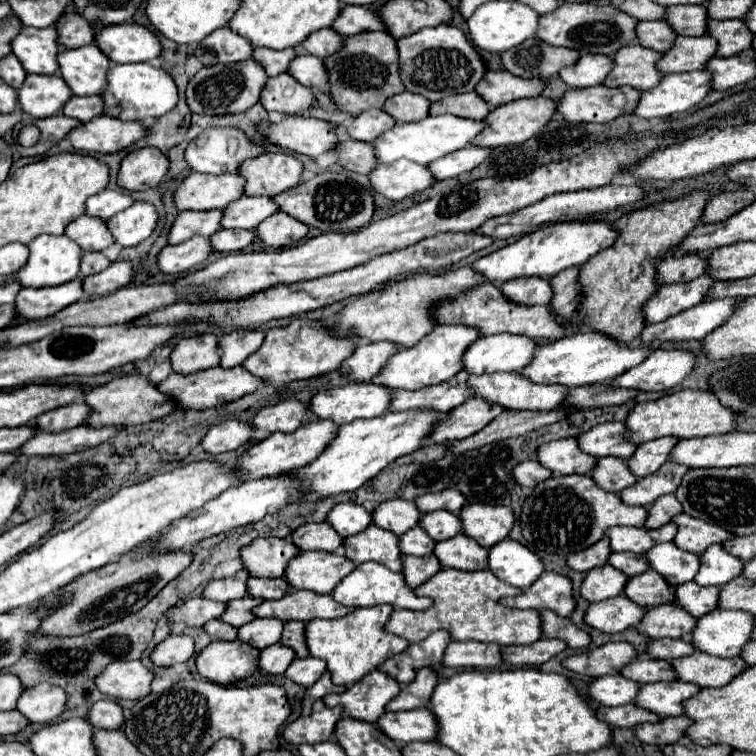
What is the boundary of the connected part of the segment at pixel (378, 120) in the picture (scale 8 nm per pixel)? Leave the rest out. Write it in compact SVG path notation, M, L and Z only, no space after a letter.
M367 110L353 118L353 124L349 126L349 136L353 140L371 142L375 140L375 136L379 136L379 132L385 132L391 126L395 126L395 120L385 110Z

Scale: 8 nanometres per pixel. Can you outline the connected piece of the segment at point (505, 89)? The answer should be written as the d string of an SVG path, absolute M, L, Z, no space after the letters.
M507 70L487 72L485 78L475 86L475 92L487 100L489 106L501 106L519 98L535 98L541 94L543 80L525 80Z

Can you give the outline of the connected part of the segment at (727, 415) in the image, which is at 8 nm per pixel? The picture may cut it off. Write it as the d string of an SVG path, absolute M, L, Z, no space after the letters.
M679 390L657 400L641 402L629 410L627 420L627 440L641 444L661 436L675 436L679 439L713 436L735 430L735 414L729 408L723 408L715 394L707 390Z

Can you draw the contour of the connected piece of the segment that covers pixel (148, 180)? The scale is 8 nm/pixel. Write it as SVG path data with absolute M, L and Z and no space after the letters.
M151 146L133 150L123 158L119 166L117 186L127 192L153 188L167 174L167 168L169 168L167 156L161 150Z

